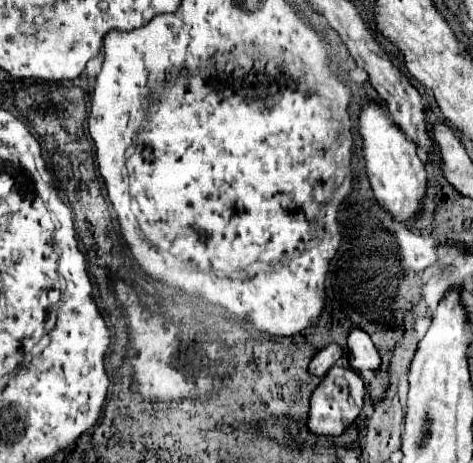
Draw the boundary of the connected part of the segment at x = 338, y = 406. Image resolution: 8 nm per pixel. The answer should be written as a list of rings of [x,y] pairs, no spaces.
[[[333,365],[311,395],[311,407],[307,419],[309,431],[315,435],[329,435],[329,437],[341,435],[359,415],[363,407],[363,397],[365,397],[365,383],[361,375],[351,367]]]

